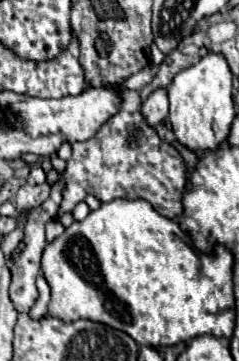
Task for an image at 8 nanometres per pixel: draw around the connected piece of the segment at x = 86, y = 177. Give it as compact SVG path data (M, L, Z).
M123 91L119 111L105 121L95 137L73 143L73 155L63 171L63 201L59 205L57 217L73 213L75 205L85 199L87 193L95 195L99 201L121 199L143 199L153 205L155 211L169 219L179 219L183 215L183 191L187 183L187 165L179 151L163 141L157 131L141 115L141 97L137 91Z

